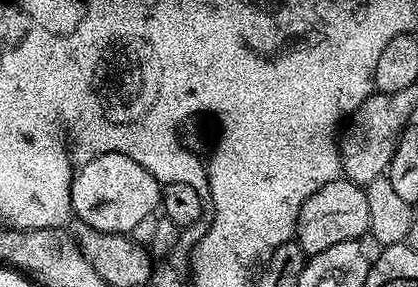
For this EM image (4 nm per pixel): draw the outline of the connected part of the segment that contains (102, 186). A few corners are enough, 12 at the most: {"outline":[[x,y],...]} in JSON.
{"outline":[[105,152],[74,174],[73,215],[159,211],[162,188],[140,162]]}

